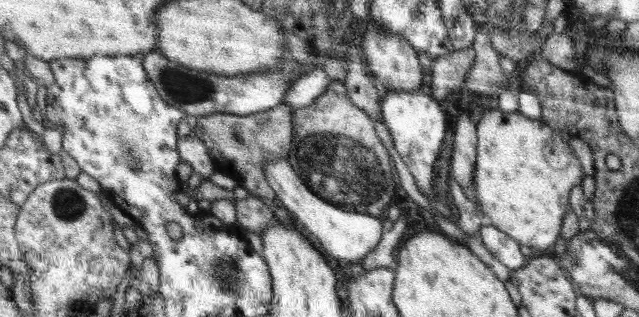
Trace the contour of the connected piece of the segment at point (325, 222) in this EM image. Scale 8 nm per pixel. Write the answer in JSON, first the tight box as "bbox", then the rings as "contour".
{"bbox":[264,159,382,265],"contour":[[[272,159],[264,165],[266,181],[276,192],[276,199],[282,201],[284,207],[295,215],[298,223],[305,228],[324,247],[324,251],[340,261],[348,261],[358,265],[360,261],[380,243],[382,239],[382,221],[380,217],[365,212],[348,211],[335,204],[328,203],[311,191],[296,175],[294,168],[287,159]]]}

